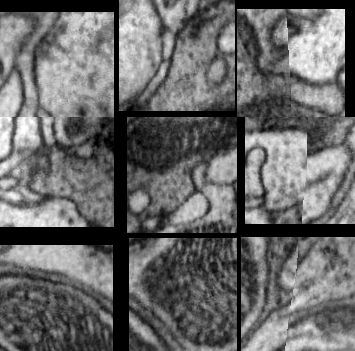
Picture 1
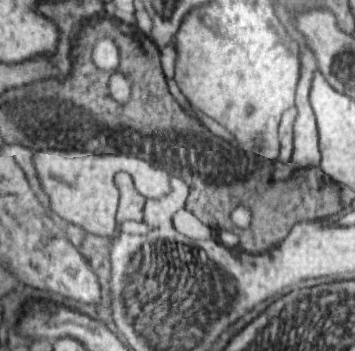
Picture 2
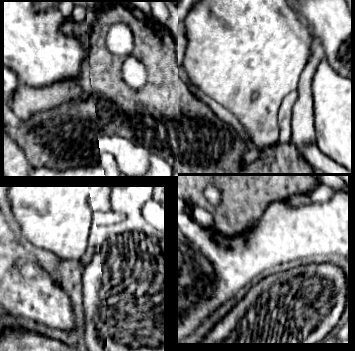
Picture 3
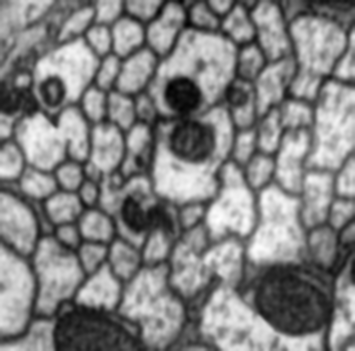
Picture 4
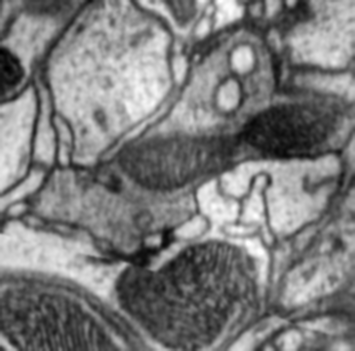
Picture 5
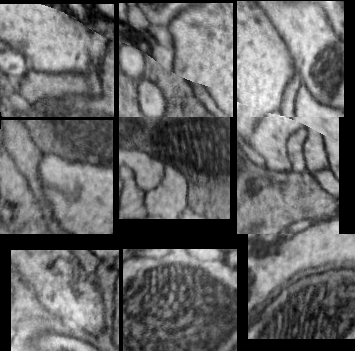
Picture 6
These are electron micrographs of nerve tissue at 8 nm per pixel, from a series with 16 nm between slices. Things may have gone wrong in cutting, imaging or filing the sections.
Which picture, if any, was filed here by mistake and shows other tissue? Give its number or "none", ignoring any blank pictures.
4

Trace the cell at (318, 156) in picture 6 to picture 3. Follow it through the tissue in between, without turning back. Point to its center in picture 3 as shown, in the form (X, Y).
(303, 115)

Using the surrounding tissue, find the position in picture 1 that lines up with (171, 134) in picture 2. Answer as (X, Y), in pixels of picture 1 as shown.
(174, 123)

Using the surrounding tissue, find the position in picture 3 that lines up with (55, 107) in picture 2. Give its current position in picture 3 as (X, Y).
(79, 125)

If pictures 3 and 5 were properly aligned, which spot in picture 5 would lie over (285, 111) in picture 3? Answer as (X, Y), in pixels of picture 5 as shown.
(63, 135)

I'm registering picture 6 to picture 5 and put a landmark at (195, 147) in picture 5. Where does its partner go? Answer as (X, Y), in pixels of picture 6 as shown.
(181, 129)

